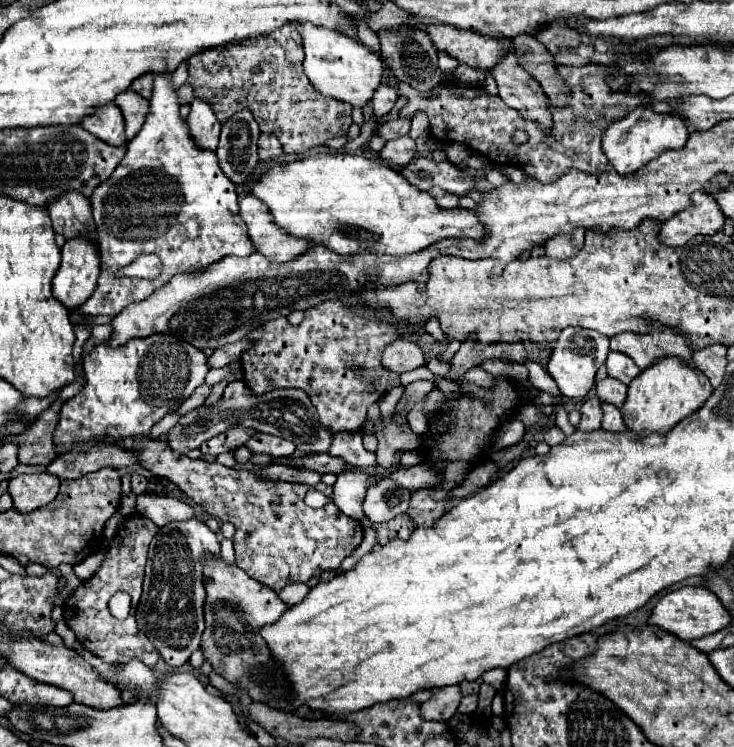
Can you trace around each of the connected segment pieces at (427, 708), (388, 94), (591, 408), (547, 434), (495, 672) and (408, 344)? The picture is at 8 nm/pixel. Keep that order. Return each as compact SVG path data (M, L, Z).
M458 685L434 689L432 697L420 705L420 713L426 719L448 721L456 713L456 709L460 705L460 699L462 699L462 693L460 693Z
M384 83L384 85L380 85L380 87L378 87L378 91L374 93L374 99L372 99L374 115L376 115L376 117L386 115L386 113L394 107L396 99L398 99L398 91L396 91L394 87L390 87L390 85L386 85L386 83Z
M588 397L582 405L582 419L580 419L580 425L578 429L580 431L596 431L602 423L602 403L598 397Z
M550 427L550 429L544 431L544 441L546 441L550 447L560 445L564 439L566 439L566 435L562 435L562 431L560 431L558 427Z
M496 668L490 671L486 671L481 677L482 681L492 685L496 690L501 691L505 685L505 679L507 678L507 671Z
M412 335L396 339L382 353L382 367L386 367L388 371L394 371L394 373L412 371L422 365L424 365L422 349L414 343Z

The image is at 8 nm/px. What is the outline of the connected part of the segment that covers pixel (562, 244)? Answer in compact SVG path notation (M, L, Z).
M574 231L574 239L562 239L562 235L558 239L550 239L550 243L546 243L546 255L552 259L570 259L574 257L580 247L584 245L584 233L586 231Z

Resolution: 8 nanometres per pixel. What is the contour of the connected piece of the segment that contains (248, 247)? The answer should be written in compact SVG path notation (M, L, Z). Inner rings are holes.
M170 73L154 75L154 93L150 99L150 113L146 117L142 131L132 141L128 141L126 155L120 161L120 165L104 183L96 187L96 191L90 197L92 215L94 215L94 223L98 231L102 273L100 273L94 295L80 307L84 315L118 315L126 305L150 297L156 289L166 285L178 273L206 269L214 265L214 261L220 261L228 255L244 257L244 255L256 253L254 245L250 243L250 237L246 235L246 223L242 223L238 215L236 187L218 167L216 155L212 151L198 149L194 139L188 135L188 125L186 121L180 119L178 93L172 89L170 79L172 79ZM190 221L196 223L194 231L190 231L190 225L188 225ZM142 253L156 253L162 259L162 273L152 281L124 279L126 295L120 295L120 279L116 277L116 271L132 263Z

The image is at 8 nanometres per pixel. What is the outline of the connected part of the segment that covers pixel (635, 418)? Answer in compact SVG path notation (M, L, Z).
M664 357L646 371L642 371L642 375L638 375L630 383L628 397L622 407L624 425L636 435L652 435L652 433L666 435L666 431L670 431L670 427L686 419L686 415L698 411L710 395L712 385L706 379L706 375L702 375L702 371L690 369L680 359Z

